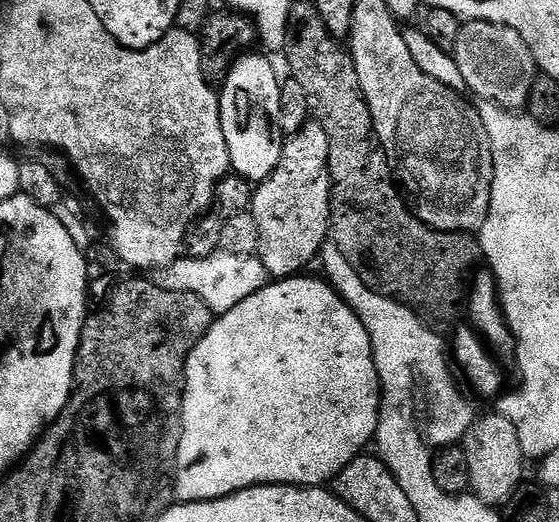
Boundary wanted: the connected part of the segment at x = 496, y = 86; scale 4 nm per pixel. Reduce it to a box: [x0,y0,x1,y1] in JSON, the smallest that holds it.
[454,19,538,113]

